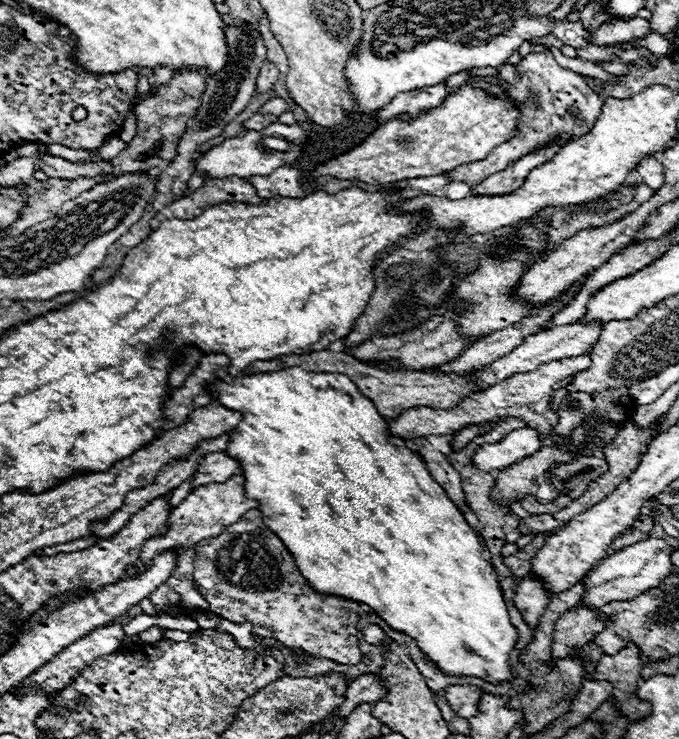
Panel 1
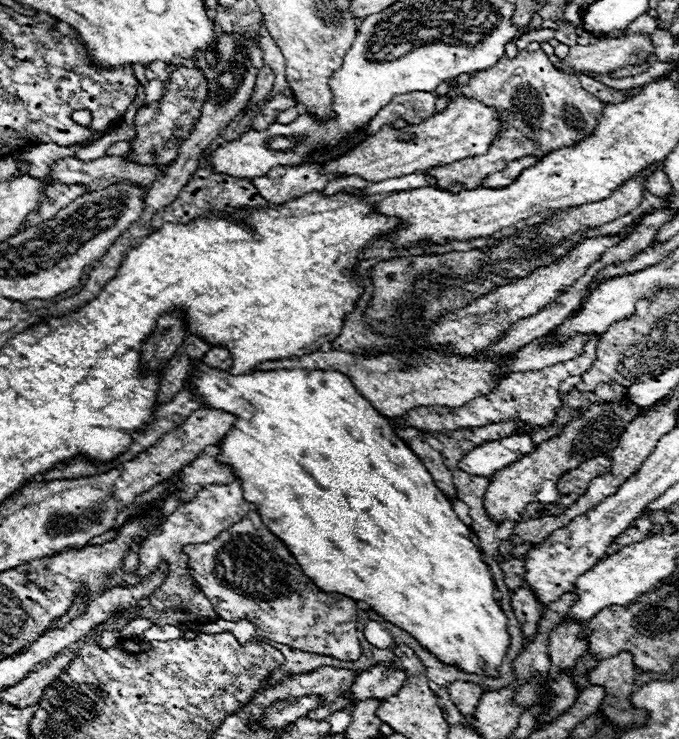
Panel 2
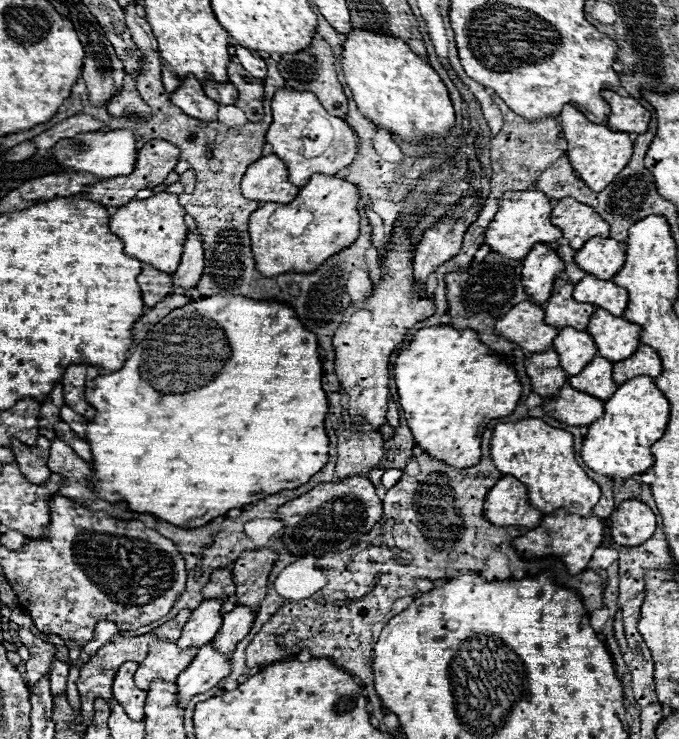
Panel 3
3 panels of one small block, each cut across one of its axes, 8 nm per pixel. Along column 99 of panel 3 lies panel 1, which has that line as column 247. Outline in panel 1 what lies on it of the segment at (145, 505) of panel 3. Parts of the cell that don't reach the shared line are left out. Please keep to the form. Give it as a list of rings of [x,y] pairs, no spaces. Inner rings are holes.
[[[284,368],[280,372],[264,372],[264,374],[260,372],[252,376],[240,376],[234,378],[234,382],[230,384],[216,380],[210,388],[214,392],[214,398],[220,404],[224,404],[230,410],[240,410],[244,414],[240,426],[232,430],[232,438],[226,452],[232,454],[234,458],[240,458],[242,474],[246,478],[244,490],[248,498],[258,500],[262,504],[260,512],[264,524],[274,534],[278,534],[278,538],[282,538],[284,546],[288,548],[296,566],[300,568],[300,574],[312,584],[312,588],[316,588],[320,594],[336,594],[340,598],[368,604],[390,628],[400,630],[402,634],[410,634],[416,640],[418,648],[428,658],[428,662],[432,662],[444,674],[476,676],[492,684],[512,682],[516,678],[516,674],[508,664],[510,652],[514,650],[516,644],[516,628],[510,622],[506,600],[496,580],[498,578],[496,570],[492,562],[486,560],[484,540],[472,530],[472,526],[464,520],[460,508],[448,498],[442,486],[430,476],[422,458],[416,452],[412,452],[402,438],[388,434],[388,422],[378,414],[376,406],[364,394],[360,394],[356,384],[348,376],[330,374],[330,372],[304,372],[300,368]]]

